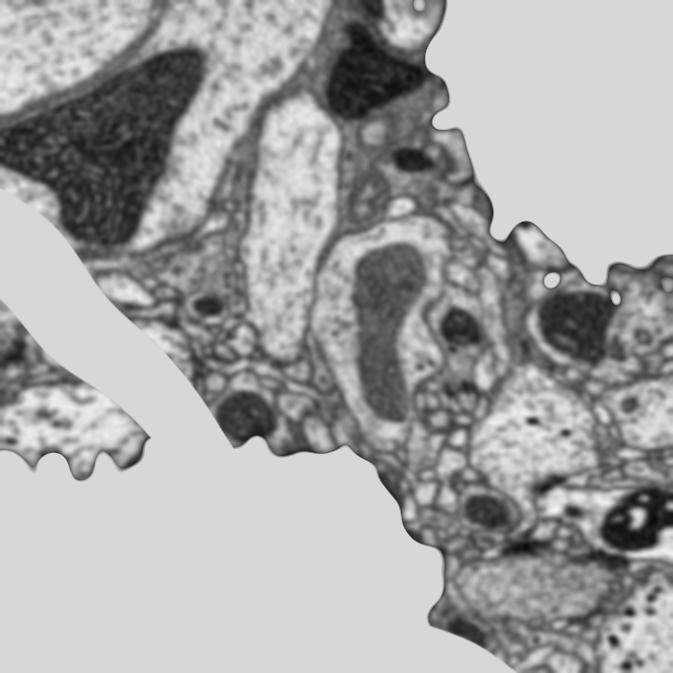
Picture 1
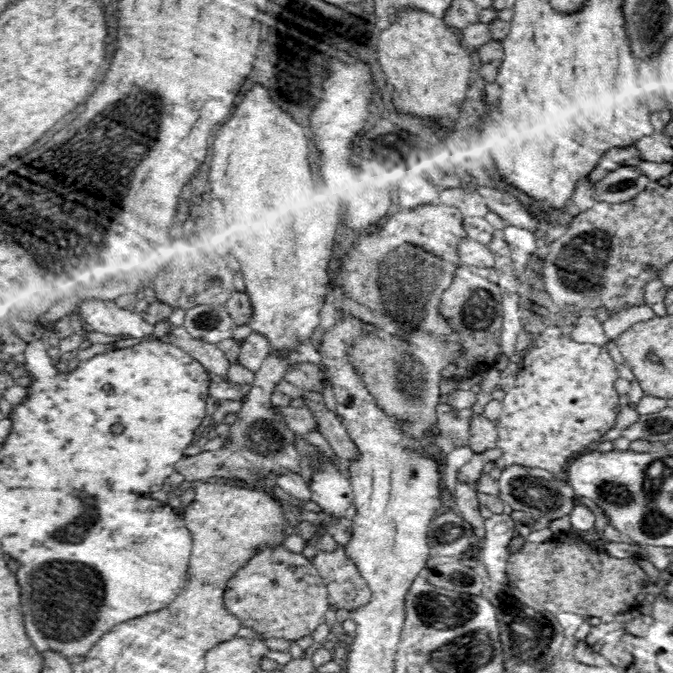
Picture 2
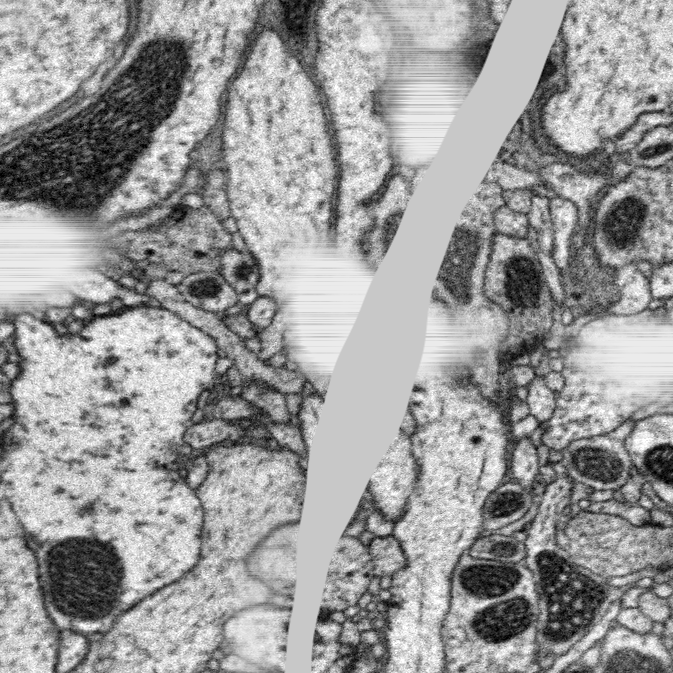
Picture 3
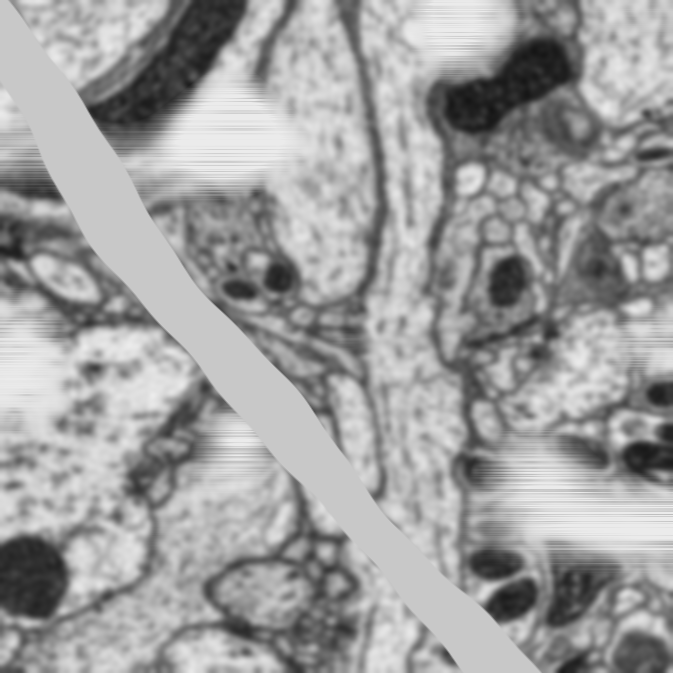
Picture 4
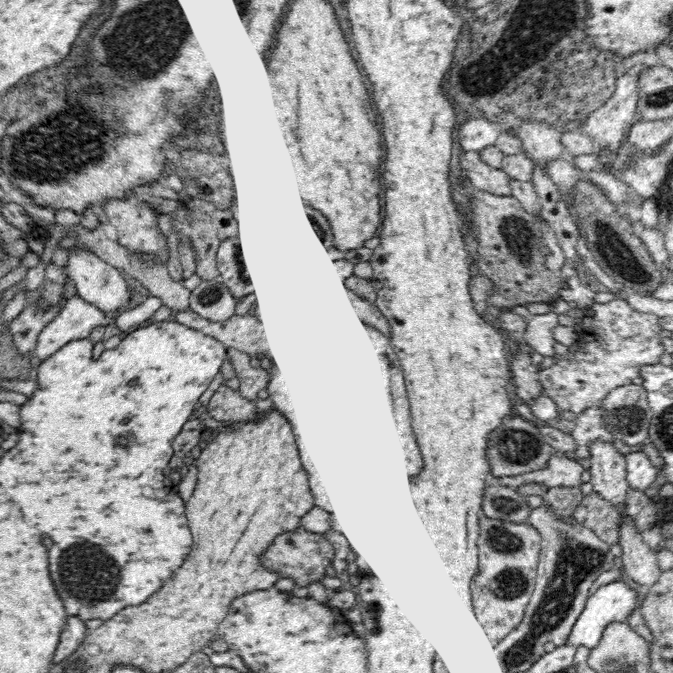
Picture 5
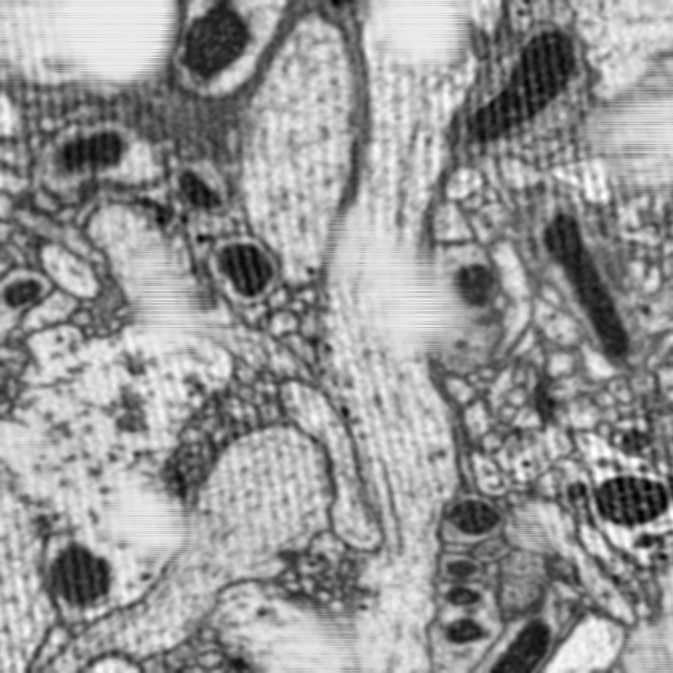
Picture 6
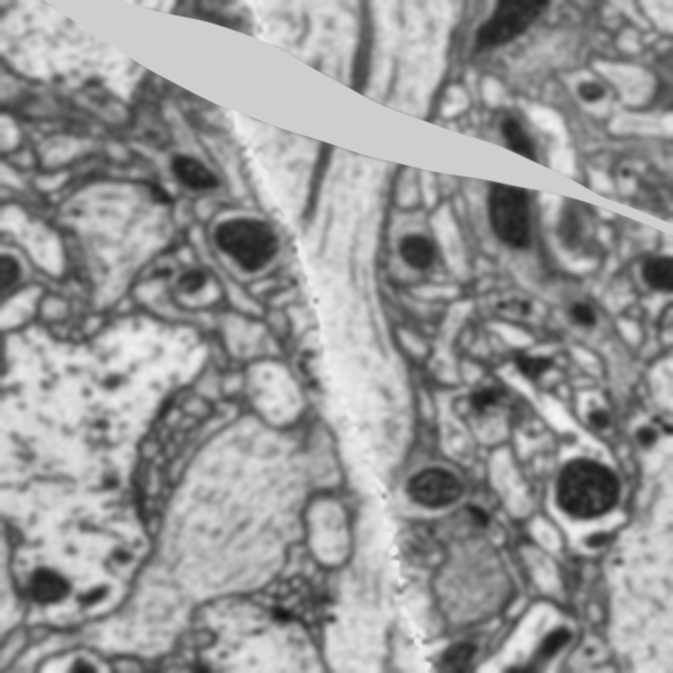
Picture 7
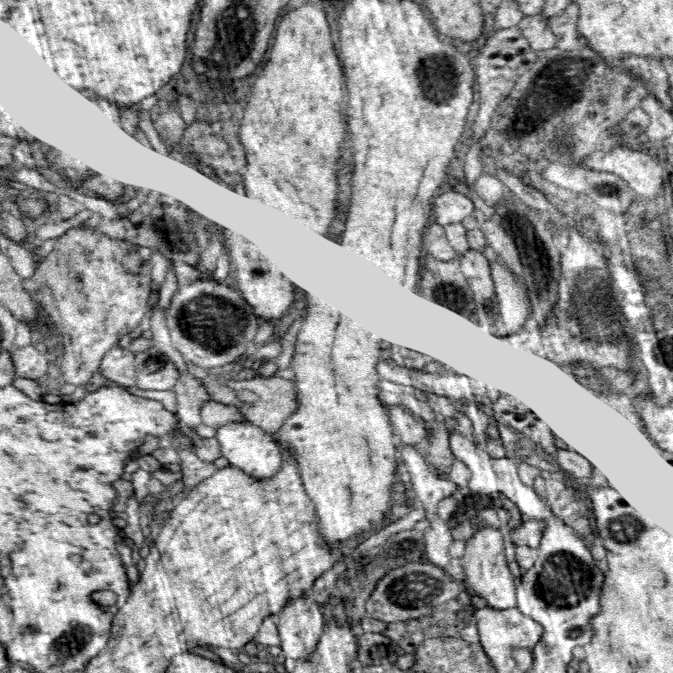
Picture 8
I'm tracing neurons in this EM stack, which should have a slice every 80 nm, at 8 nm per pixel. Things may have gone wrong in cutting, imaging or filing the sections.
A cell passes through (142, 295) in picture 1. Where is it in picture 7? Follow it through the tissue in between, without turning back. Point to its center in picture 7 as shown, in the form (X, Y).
(39, 241)

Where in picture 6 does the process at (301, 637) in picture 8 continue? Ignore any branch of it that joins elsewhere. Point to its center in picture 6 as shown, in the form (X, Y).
(307, 406)

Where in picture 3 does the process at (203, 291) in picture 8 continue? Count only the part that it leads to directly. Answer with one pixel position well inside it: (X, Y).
(240, 269)

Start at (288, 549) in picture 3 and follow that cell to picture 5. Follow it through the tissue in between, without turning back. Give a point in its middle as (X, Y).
(303, 557)

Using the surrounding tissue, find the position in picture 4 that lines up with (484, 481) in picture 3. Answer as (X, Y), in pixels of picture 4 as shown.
(448, 444)

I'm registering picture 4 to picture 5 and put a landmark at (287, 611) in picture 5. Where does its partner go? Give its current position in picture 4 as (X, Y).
(240, 646)

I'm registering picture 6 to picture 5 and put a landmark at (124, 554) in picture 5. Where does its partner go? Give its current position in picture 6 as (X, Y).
(119, 549)

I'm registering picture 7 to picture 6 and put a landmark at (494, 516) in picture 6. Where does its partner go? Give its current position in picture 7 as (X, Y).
(456, 487)

